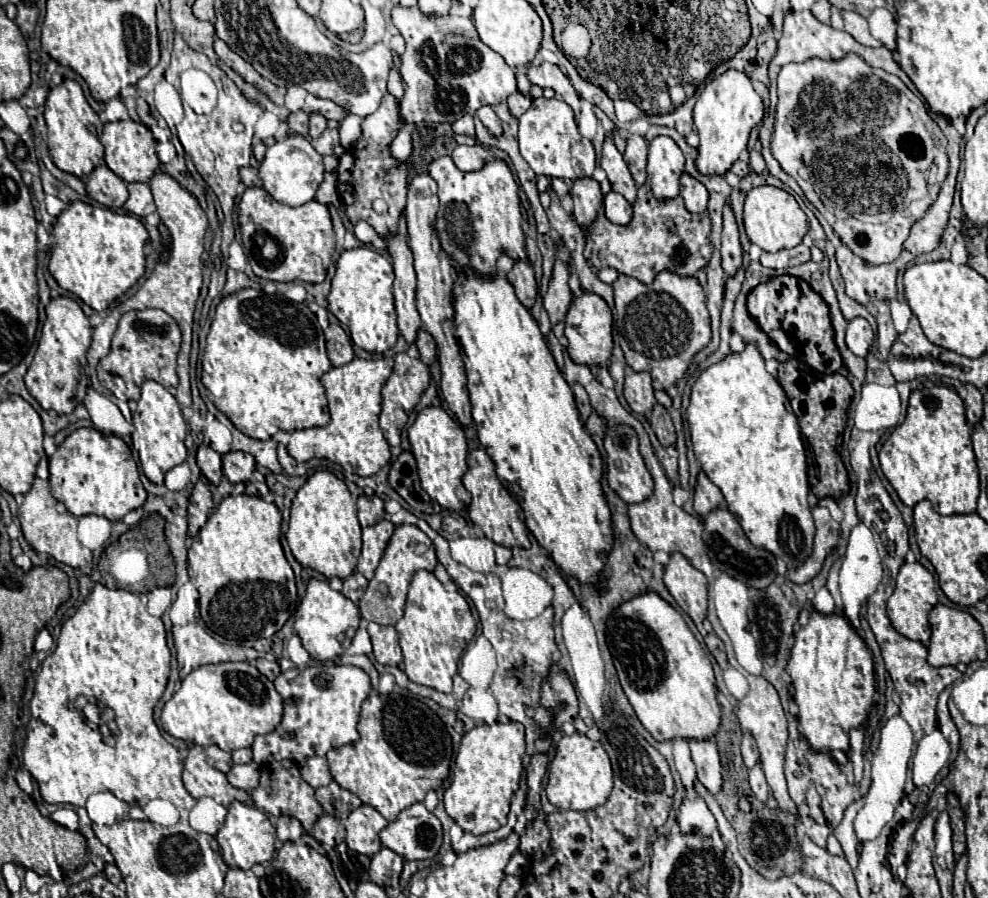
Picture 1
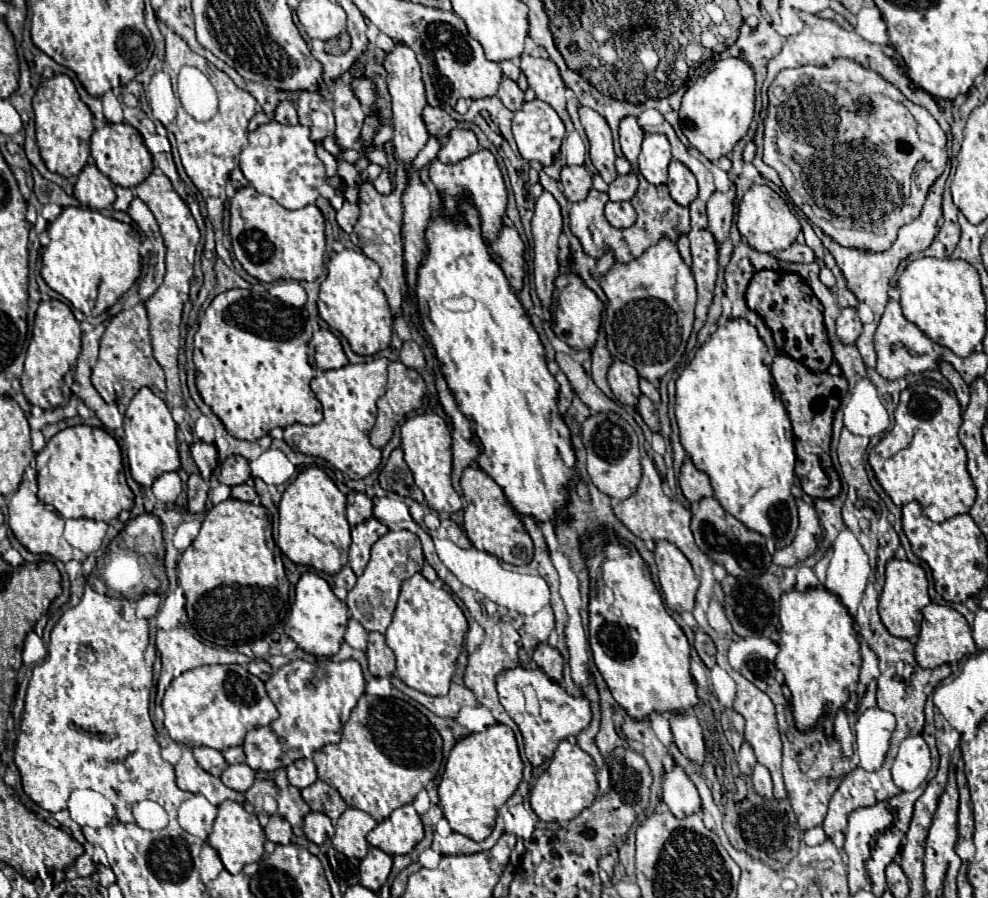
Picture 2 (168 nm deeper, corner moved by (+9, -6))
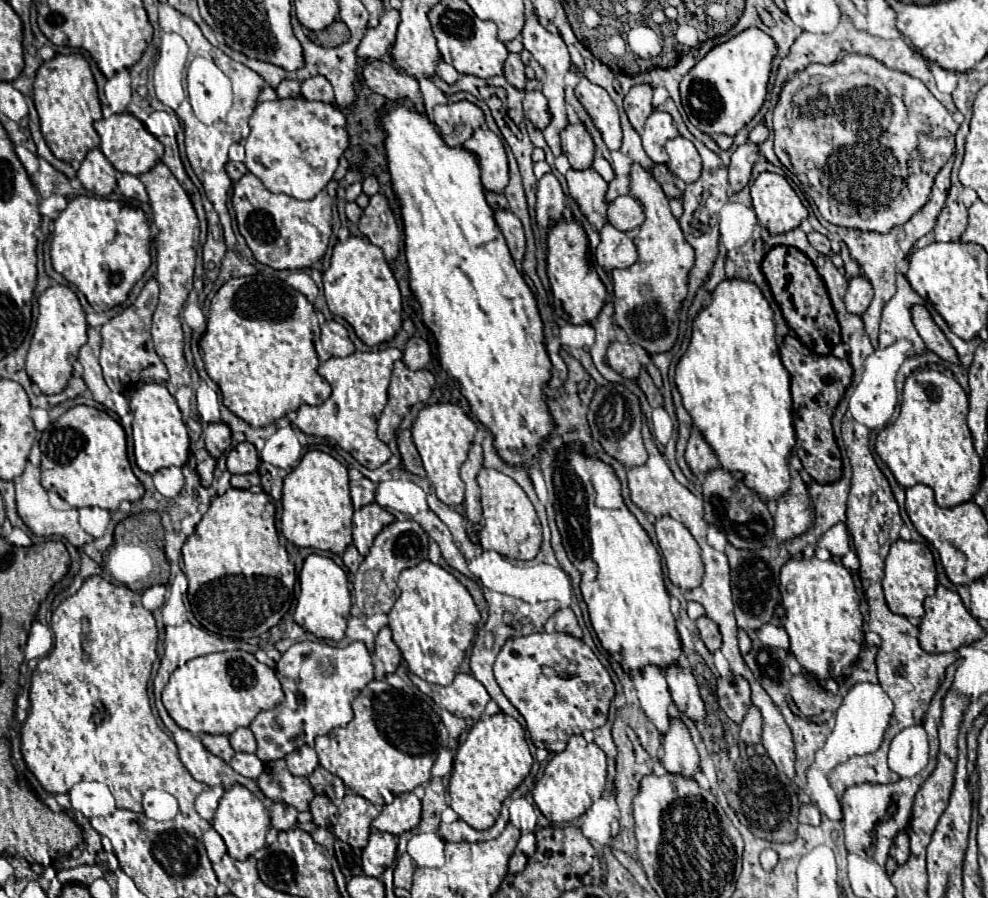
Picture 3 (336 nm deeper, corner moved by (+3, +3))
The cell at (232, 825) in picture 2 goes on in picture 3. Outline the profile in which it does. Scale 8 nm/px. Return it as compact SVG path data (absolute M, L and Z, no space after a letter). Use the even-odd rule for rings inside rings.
M234 784L220 798L212 826L226 842L228 854L236 860L246 860L256 850L266 846L266 832L270 828L270 816L268 816L268 810L262 806L262 802L248 788L244 788L242 784Z

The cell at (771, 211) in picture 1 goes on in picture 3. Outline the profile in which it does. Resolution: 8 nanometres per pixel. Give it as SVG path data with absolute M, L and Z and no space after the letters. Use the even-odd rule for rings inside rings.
M762 172L750 186L750 192L758 222L760 226L766 226L770 234L794 230L802 220L808 218L806 206L780 174Z

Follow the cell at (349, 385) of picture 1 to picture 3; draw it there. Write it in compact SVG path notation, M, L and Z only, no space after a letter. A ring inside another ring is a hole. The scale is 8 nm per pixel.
M382 348L374 352L354 352L344 358L326 360L324 364L320 364L318 374L322 374L330 382L332 394L320 406L300 406L294 424L304 434L334 438L338 446L350 452L362 466L370 470L380 468L392 456L392 452L382 440L378 440L376 422L386 406L386 392L390 384L392 366L400 358L402 352L398 348Z

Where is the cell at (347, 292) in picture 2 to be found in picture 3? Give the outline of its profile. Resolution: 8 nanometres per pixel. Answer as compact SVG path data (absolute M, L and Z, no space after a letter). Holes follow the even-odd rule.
M350 236L346 242L338 242L332 252L330 268L322 276L324 296L330 312L344 318L356 332L356 336L376 346L394 338L402 326L402 298L398 282L382 254L382 250L366 238Z

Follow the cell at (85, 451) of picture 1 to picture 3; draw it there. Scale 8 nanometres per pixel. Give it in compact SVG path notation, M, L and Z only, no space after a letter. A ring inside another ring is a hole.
M74 406L54 420L40 438L42 486L62 496L70 506L98 506L118 510L120 502L136 502L144 496L144 486L134 476L126 456L124 428L104 410Z

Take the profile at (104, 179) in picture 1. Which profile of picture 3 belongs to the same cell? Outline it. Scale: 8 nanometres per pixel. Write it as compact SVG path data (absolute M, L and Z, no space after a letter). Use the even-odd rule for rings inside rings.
M92 148L82 160L82 166L78 170L78 180L88 192L96 196L108 196L112 190L116 190L118 172L106 160L100 148Z

